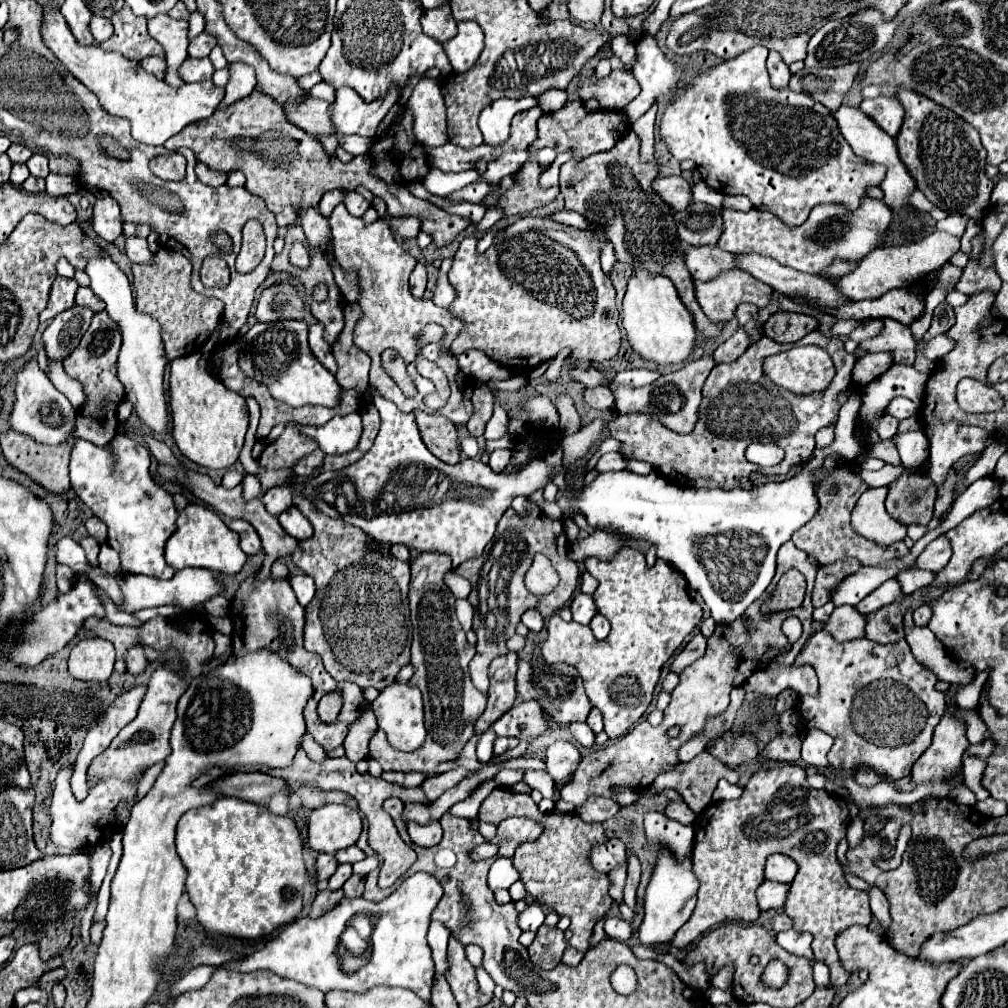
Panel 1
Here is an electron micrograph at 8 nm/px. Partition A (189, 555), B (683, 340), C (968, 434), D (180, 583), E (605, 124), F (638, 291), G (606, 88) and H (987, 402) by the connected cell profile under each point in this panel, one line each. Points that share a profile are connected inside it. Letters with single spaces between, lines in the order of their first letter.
A
B F
C
D
E
G
H

